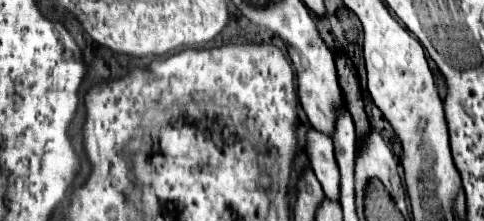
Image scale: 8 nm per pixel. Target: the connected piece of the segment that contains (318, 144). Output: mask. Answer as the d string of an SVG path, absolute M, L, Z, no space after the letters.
M309 126L307 130L307 154L311 168L321 182L325 196L331 200L339 198L339 168L333 156L333 142L327 134Z

